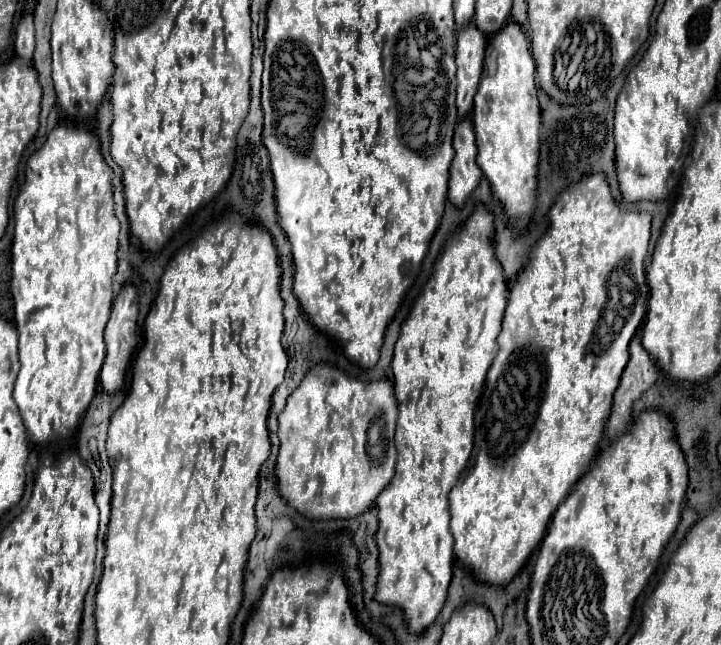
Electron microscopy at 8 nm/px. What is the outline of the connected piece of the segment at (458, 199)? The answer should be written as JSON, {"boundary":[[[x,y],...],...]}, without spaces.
{"boundary":[[[463,117],[455,125],[453,135],[453,149],[455,157],[449,169],[449,201],[461,207],[469,193],[479,185],[481,169],[477,165],[477,141],[471,117]]]}

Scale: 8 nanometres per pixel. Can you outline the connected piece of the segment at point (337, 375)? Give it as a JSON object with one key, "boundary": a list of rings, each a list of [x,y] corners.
{"boundary":[[[317,363],[311,367],[301,385],[287,399],[285,409],[279,413],[279,457],[275,465],[279,493],[299,513],[309,519],[347,519],[357,517],[369,509],[377,495],[387,487],[395,471],[395,421],[397,399],[393,385],[387,379],[365,381],[329,365]]]}

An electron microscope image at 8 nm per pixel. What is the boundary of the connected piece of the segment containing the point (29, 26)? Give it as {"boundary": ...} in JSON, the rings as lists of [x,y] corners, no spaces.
{"boundary":[[[25,15],[17,27],[15,27],[15,53],[31,63],[33,57],[33,49],[35,49],[35,31],[33,31],[33,17]]]}

